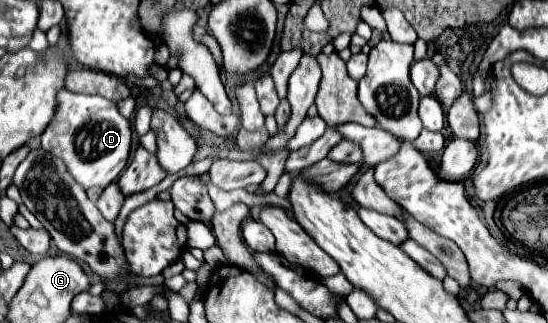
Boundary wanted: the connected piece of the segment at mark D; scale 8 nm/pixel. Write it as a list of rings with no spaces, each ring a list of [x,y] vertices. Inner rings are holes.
[[[60,89],[56,115],[42,133],[42,147],[64,159],[68,173],[84,187],[108,187],[128,165],[132,151],[132,123],[120,115],[116,103],[100,95],[82,95]]]

